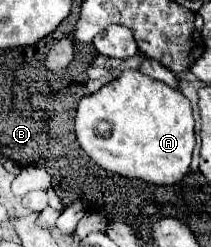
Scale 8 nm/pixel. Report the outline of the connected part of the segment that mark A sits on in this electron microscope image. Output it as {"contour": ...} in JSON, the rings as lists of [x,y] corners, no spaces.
{"contour":[[[135,69],[123,71],[121,77],[79,101],[79,111],[75,117],[75,135],[79,137],[79,145],[83,147],[83,151],[103,169],[157,185],[173,185],[181,181],[189,173],[195,149],[195,121],[189,99],[177,89],[169,89],[165,83],[147,77]]]}

